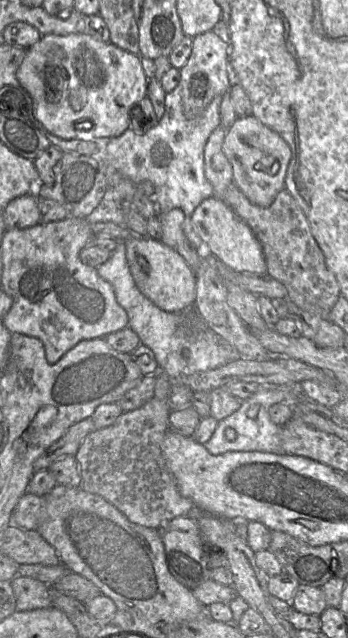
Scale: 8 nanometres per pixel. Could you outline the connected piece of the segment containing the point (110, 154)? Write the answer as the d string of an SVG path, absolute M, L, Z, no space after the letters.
M177 86L166 94L164 115L154 127L145 133L127 129L102 145L104 157L121 175L136 185L143 181L150 181L154 185L158 213L174 208L183 211L184 234L201 259L212 254L206 250L205 242L198 235L192 215L203 200L214 196L213 187L205 176L204 149L212 131L221 124L221 102L222 96L216 96L201 116L189 120L183 114L182 90Z

